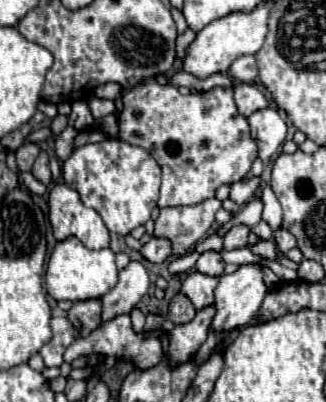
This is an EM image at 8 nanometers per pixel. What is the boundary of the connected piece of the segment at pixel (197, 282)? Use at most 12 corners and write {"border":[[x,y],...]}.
{"border":[[199,271],[187,275],[181,293],[193,307],[209,307],[219,279]]}

